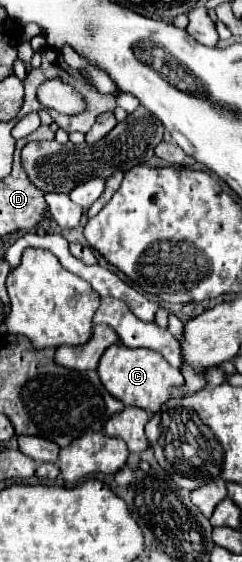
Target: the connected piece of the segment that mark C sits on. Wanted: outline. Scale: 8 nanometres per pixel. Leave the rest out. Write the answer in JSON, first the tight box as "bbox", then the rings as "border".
{"bbox":[99,344,185,412],"border":[[[113,344],[105,350],[105,354],[99,360],[99,378],[103,386],[125,406],[137,406],[149,412],[157,412],[161,404],[165,404],[171,398],[171,390],[181,388],[185,384],[181,370],[167,364],[167,360],[157,354],[149,352],[147,348],[125,348],[123,344]]]}

